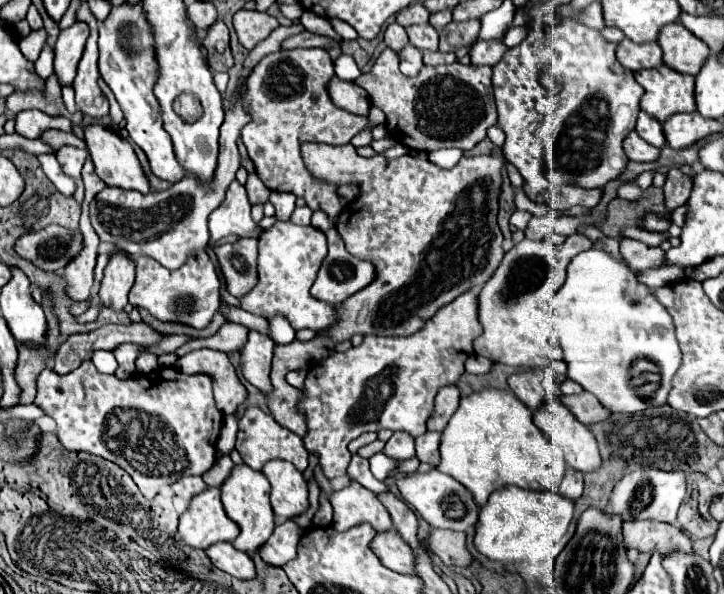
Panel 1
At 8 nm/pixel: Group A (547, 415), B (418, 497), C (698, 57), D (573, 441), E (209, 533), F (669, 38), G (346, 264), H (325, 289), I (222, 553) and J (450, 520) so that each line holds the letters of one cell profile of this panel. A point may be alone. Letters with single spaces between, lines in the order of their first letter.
A D
B J
C F
E
G H
I

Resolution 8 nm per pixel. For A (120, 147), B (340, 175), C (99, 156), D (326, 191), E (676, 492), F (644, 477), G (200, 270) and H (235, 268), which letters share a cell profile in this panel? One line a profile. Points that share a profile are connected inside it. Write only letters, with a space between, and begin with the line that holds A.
A C
B
D
E F
G
H

